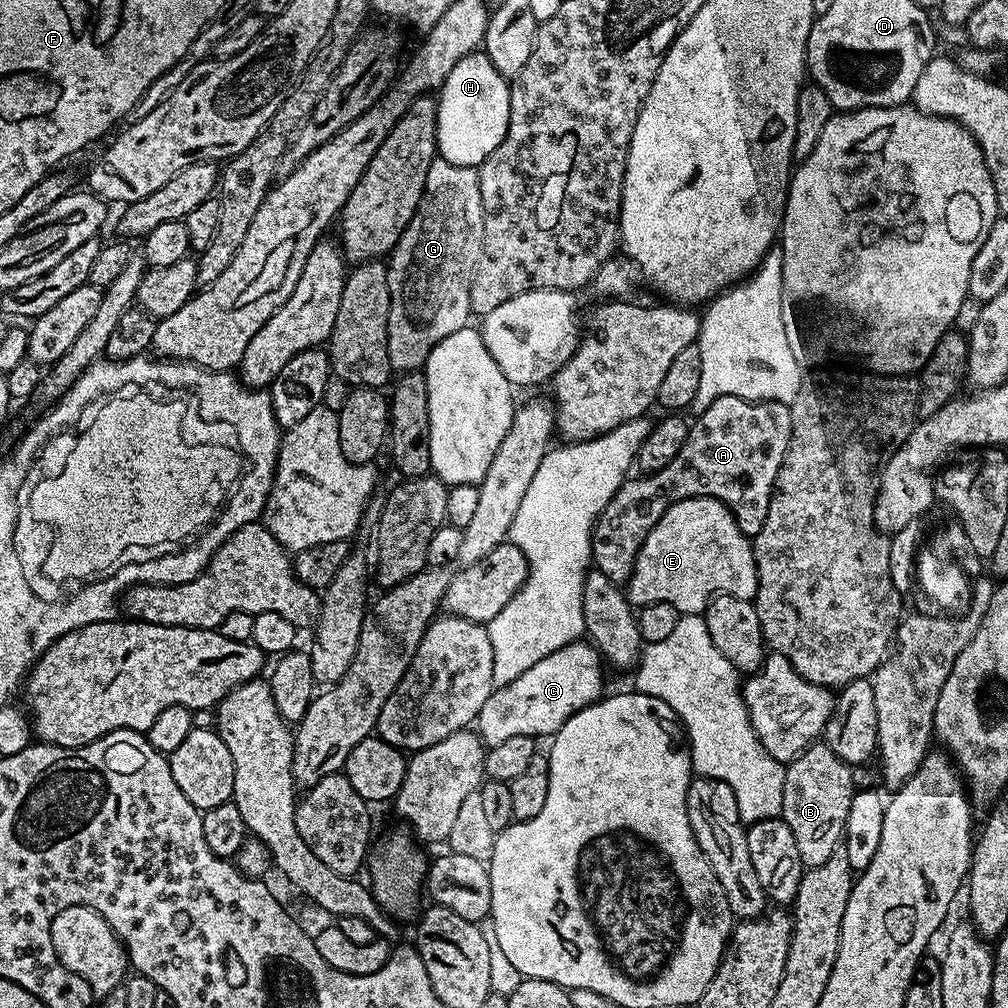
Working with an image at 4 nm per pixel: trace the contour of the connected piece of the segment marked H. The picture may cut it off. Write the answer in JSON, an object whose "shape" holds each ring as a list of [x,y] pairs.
{"shape":[[[482,50],[466,54],[454,70],[450,70],[446,82],[438,90],[436,101],[436,151],[439,159],[450,162],[454,166],[466,166],[479,169],[480,163],[506,138],[510,126],[510,94],[509,81],[498,70],[494,70],[494,62]]]}

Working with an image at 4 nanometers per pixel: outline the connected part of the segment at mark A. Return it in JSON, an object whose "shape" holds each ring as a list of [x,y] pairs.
{"shape":[[[723,396],[714,402],[705,412],[699,413],[691,421],[688,437],[678,450],[674,462],[666,466],[661,472],[645,475],[644,480],[629,478],[624,485],[616,491],[614,498],[602,510],[592,526],[592,564],[595,571],[606,574],[610,582],[624,586],[627,585],[630,569],[644,539],[650,530],[664,516],[670,505],[678,501],[689,500],[692,496],[709,496],[735,511],[736,521],[745,536],[755,538],[758,530],[762,530],[762,522],[766,522],[766,510],[770,506],[772,489],[776,486],[778,470],[784,461],[784,455],[790,442],[792,429],[792,410],[789,405],[780,404],[776,400],[743,400],[737,396]]]}

